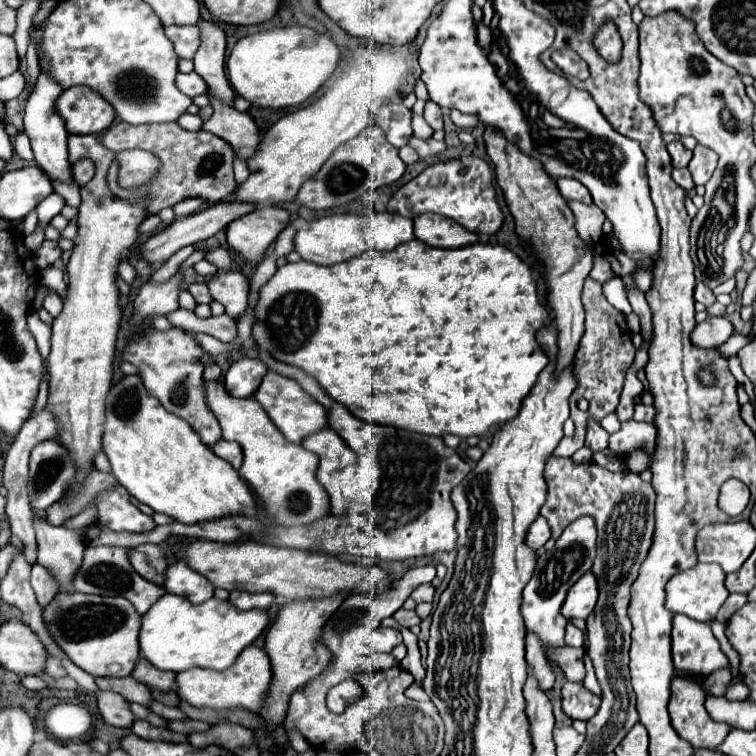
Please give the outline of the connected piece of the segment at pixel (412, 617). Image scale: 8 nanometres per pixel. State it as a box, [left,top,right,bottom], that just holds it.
[393,608,419,628]

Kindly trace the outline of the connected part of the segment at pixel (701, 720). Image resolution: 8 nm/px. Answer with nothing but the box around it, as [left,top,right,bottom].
[669,676,731,748]

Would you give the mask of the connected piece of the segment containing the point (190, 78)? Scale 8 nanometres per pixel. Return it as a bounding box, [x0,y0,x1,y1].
[175,72,207,98]

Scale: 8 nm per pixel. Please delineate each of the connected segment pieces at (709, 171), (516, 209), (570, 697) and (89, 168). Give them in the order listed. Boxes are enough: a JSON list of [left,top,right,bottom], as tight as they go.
[[689,146,717,186],[483,128,593,368],[561,682,601,720],[71,160,95,186]]

